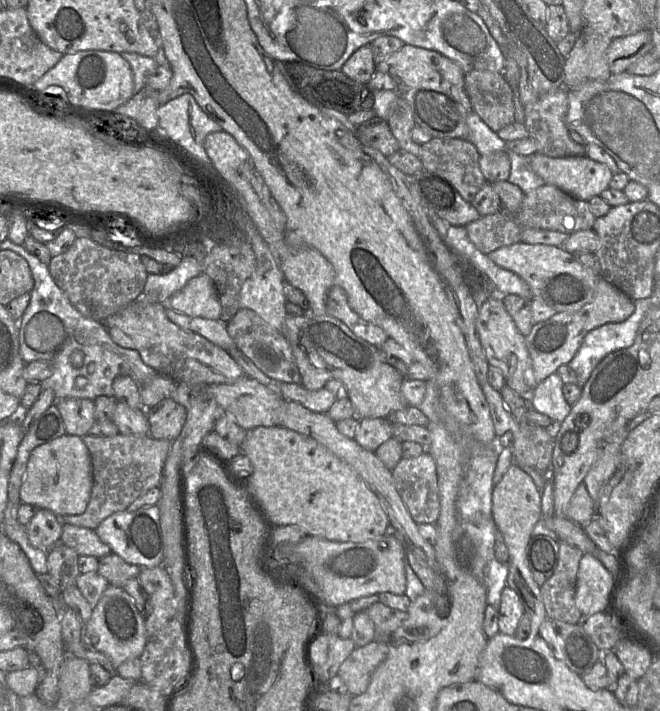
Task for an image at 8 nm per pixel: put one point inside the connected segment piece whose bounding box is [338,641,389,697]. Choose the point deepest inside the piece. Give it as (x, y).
(356, 671)

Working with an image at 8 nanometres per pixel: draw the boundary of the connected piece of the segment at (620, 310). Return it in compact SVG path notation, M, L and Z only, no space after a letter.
M599 278L595 295L591 302L575 312L557 312L549 319L534 324L526 336L526 347L530 356L527 384L534 389L549 375L556 373L561 365L567 365L575 356L585 335L594 328L606 323L620 323L629 318L635 310L634 301L613 284Z

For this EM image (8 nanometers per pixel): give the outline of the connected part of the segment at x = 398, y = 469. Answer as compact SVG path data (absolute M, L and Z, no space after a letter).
M426 450L413 458L402 458L392 470L396 489L417 524L435 524L440 514L440 495L434 458Z

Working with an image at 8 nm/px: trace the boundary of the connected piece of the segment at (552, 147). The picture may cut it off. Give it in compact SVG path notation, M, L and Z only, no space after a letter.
M562 86L542 96L536 102L524 107L525 125L529 137L534 140L537 153L546 156L561 158L586 155L585 146L573 141L566 124L568 110L568 88Z

